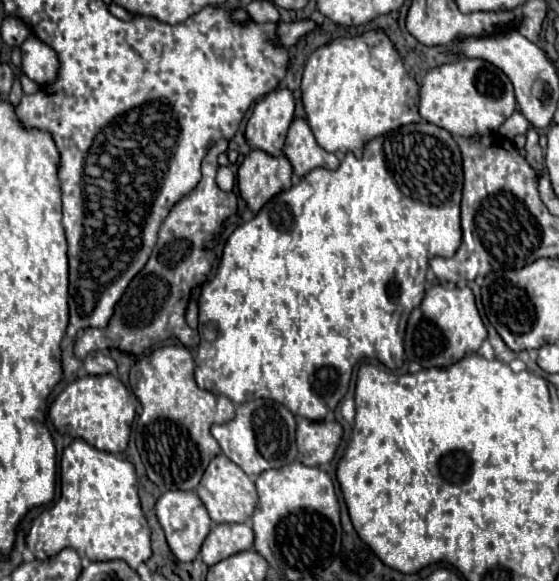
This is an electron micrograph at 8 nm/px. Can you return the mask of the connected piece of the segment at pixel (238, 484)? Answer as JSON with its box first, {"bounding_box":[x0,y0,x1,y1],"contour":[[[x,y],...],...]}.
{"bounding_box":[197,453,257,523],"contour":[[[223,453],[217,455],[205,469],[205,475],[197,487],[197,495],[205,503],[215,523],[245,523],[253,515],[253,509],[257,505],[257,489],[255,489],[253,479],[245,475],[243,469],[237,467]]]}

